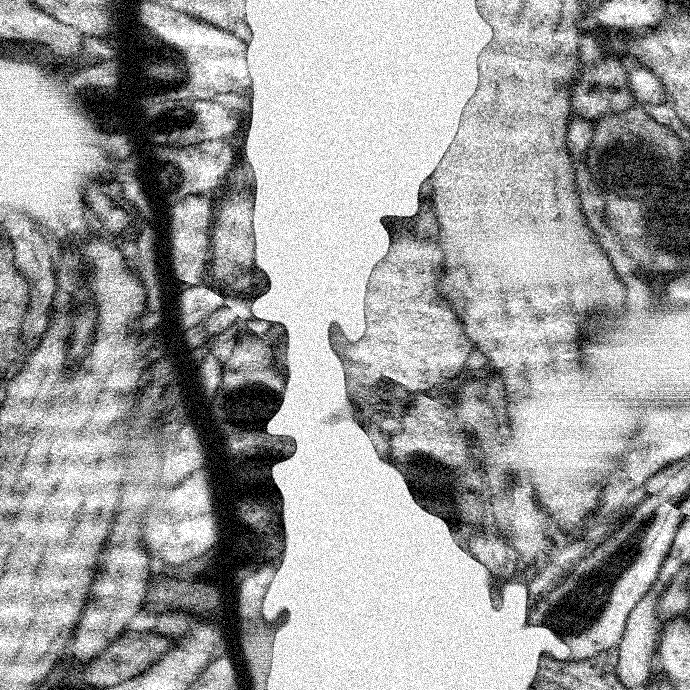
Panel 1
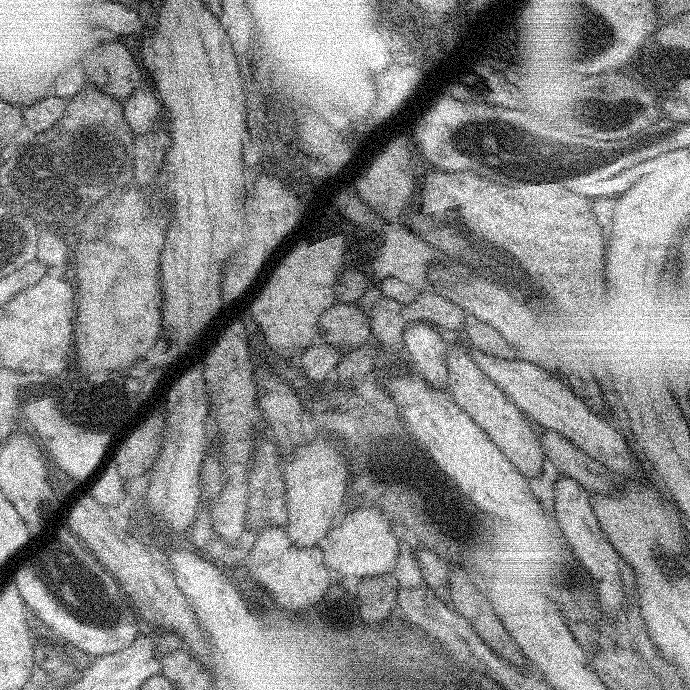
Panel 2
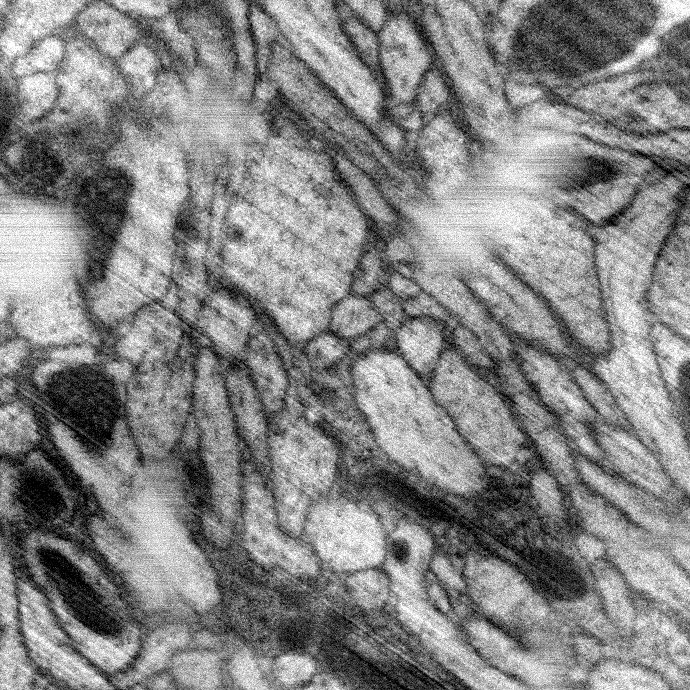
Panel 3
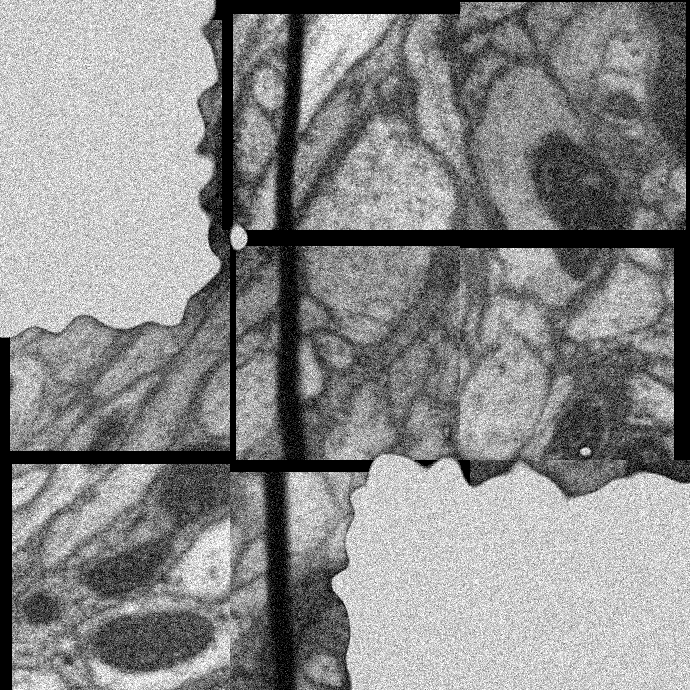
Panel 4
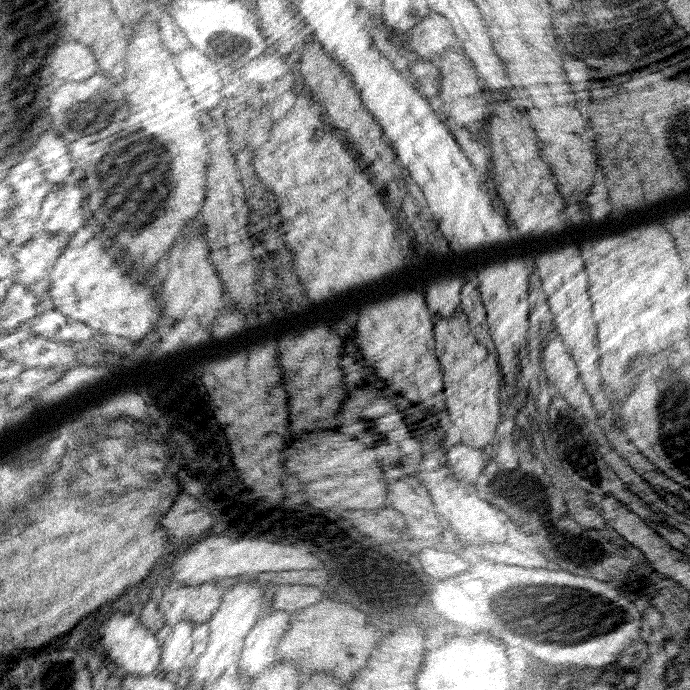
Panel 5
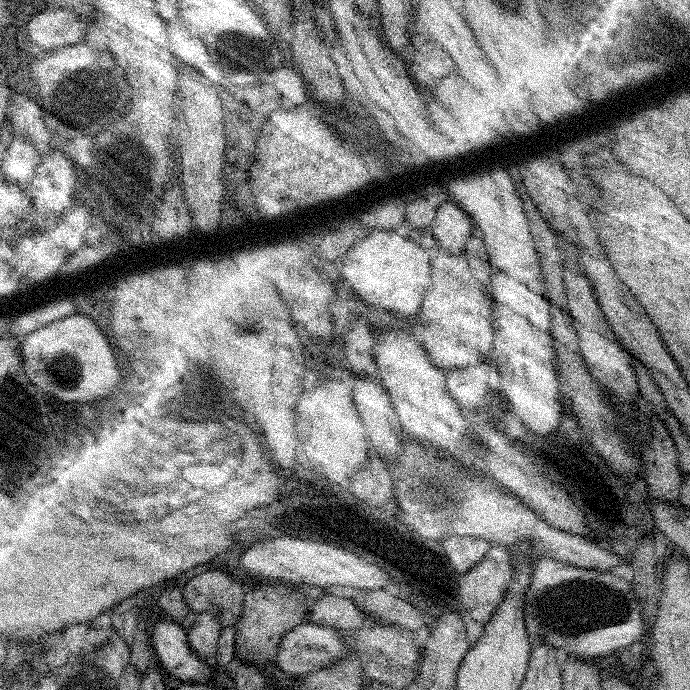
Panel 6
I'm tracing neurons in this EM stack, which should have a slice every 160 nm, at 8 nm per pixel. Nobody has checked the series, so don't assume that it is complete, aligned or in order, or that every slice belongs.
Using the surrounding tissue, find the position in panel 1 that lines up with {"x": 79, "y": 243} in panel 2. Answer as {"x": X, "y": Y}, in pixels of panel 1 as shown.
{"x": 656, "y": 257}

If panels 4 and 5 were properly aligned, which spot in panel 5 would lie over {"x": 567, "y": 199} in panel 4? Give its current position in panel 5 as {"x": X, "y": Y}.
{"x": 132, "y": 215}

